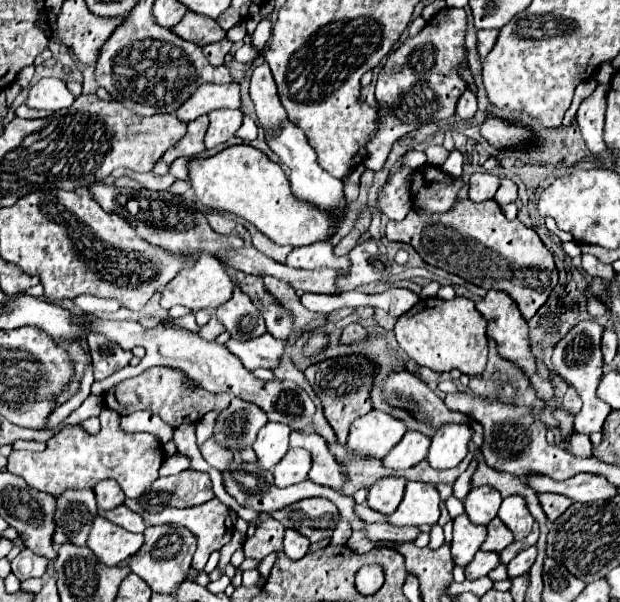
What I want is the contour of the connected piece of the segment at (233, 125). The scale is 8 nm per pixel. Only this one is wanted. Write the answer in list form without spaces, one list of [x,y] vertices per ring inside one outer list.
[[[213,110],[209,114],[209,120],[211,124],[205,134],[205,146],[213,148],[217,144],[227,142],[237,132],[243,122],[243,114],[241,110]]]

